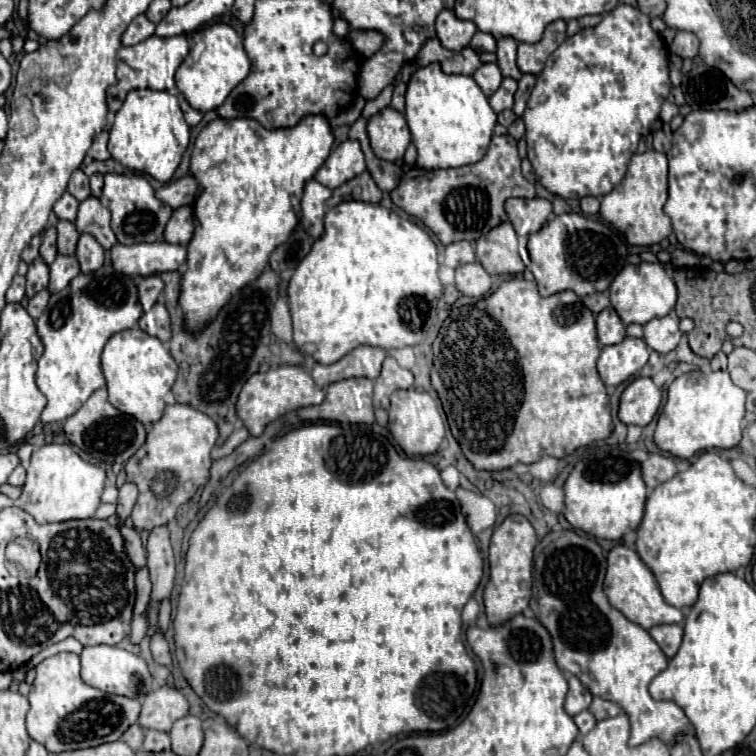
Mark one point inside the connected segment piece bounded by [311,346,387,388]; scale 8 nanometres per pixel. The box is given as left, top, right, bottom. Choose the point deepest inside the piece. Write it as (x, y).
(365, 361)

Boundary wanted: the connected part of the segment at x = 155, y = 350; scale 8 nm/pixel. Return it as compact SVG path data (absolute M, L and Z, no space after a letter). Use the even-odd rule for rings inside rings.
M129 328L117 332L109 338L101 354L103 374L107 380L109 400L121 412L135 416L143 424L157 422L163 416L165 394L171 390L177 378L177 364L171 358L169 350L163 348L161 340L155 336L147 336L141 328Z

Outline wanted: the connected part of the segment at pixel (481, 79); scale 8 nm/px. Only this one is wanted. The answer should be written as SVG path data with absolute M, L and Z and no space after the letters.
M483 64L481 68L475 70L473 80L479 84L479 88L483 90L485 96L491 96L499 88L503 76L501 76L501 70L497 64Z

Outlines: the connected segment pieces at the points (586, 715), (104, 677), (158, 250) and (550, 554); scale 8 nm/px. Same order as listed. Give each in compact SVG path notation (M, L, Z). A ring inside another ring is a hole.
M583 710L583 712L579 712L579 714L575 714L573 716L573 722L577 724L577 728L579 728L579 736L585 736L589 730L593 730L593 726L597 724L597 720L593 718L593 714L589 712L589 710Z
M87 646L81 652L81 678L85 684L109 694L121 694L127 698L141 698L153 690L153 676L145 660L133 652L117 646Z
M169 242L151 244L115 244L111 248L113 268L119 268L125 276L149 276L171 270L181 270L185 266L187 250Z
M573 530L549 532L533 552L533 596L531 610L535 618L549 630L555 660L561 670L575 674L583 686L603 700L619 704L631 722L631 746L639 746L651 738L675 744L679 734L693 734L693 726L685 712L673 702L653 700L647 686L667 668L667 658L649 636L649 632L629 622L615 610L605 592L605 552L593 540Z

